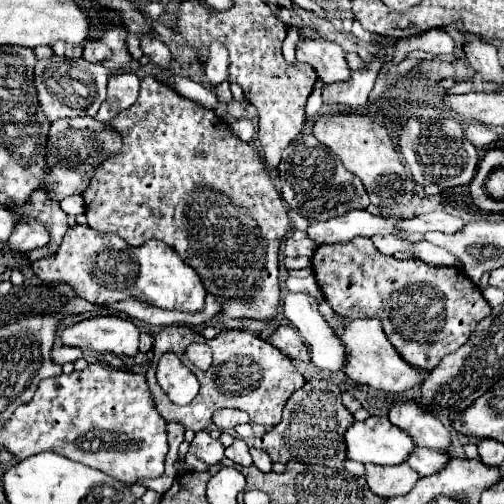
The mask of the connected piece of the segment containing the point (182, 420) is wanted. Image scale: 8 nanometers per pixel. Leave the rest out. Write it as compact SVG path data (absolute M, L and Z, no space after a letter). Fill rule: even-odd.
M166 326L156 334L154 360L152 360L152 366L148 368L146 382L150 384L150 390L154 394L156 408L160 412L160 416L166 422L178 422L184 428L194 430L194 432L208 430L212 426L212 414L220 408L238 408L238 410L248 412L250 420L256 424L276 426L278 420L282 418L282 408L284 408L286 400L290 398L290 394L306 384L304 376L294 368L292 358L282 354L268 340L262 340L250 332L244 332L244 330L222 330L216 338L206 340L198 332L190 330L188 326ZM192 342L204 342L212 348L214 360L206 372L192 366L184 356L186 346ZM164 352L178 354L184 360L184 364L196 374L196 378L200 382L200 392L190 402L190 406L176 406L172 402L168 402L168 396L162 392L162 388L158 386L158 382L154 378L156 362Z

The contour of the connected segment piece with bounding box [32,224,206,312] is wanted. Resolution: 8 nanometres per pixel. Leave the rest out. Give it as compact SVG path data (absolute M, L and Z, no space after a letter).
M72 226L58 252L50 258L42 258L38 262L32 264L32 270L36 276L40 276L44 282L66 282L70 284L78 296L82 296L84 300L92 302L92 304L114 304L118 300L128 300L128 298L138 298L138 300L146 300L148 304L158 304L158 308L166 308L166 310L180 310L180 312L202 312L204 308L204 298L206 298L206 290L200 282L200 276L180 260L180 256L166 246L164 242L158 240L150 240L142 246L128 246L122 238L114 236L114 234L102 234L92 230L90 226Z

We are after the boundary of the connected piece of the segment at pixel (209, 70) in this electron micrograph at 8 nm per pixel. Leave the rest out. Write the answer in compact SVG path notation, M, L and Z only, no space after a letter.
M222 44L210 46L210 58L204 70L206 70L206 78L212 84L212 88L216 88L218 84L222 84L228 78L228 52Z

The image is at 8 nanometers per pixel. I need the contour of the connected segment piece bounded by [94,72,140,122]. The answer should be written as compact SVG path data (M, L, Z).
M132 72L110 78L108 80L108 96L102 102L102 106L100 106L100 110L98 110L98 114L94 118L98 122L112 120L120 110L130 108L136 102L138 90L140 90L140 80Z

